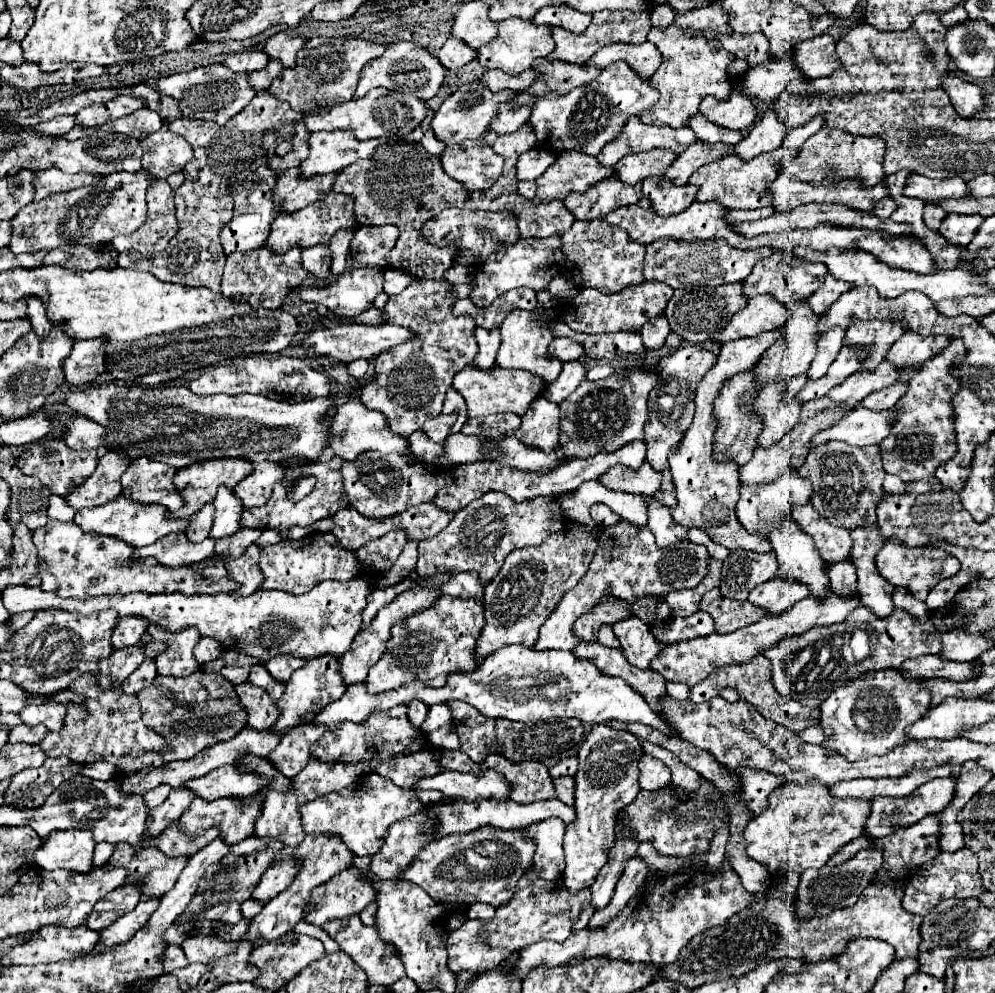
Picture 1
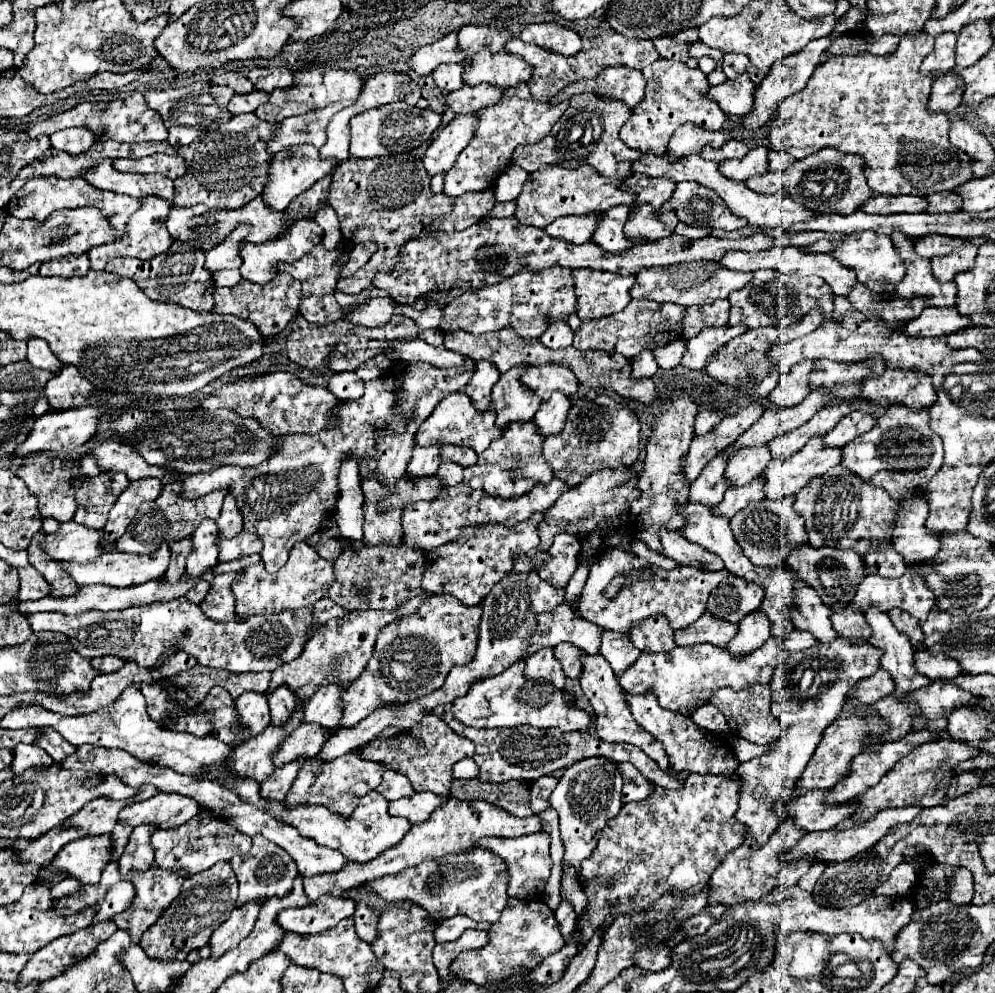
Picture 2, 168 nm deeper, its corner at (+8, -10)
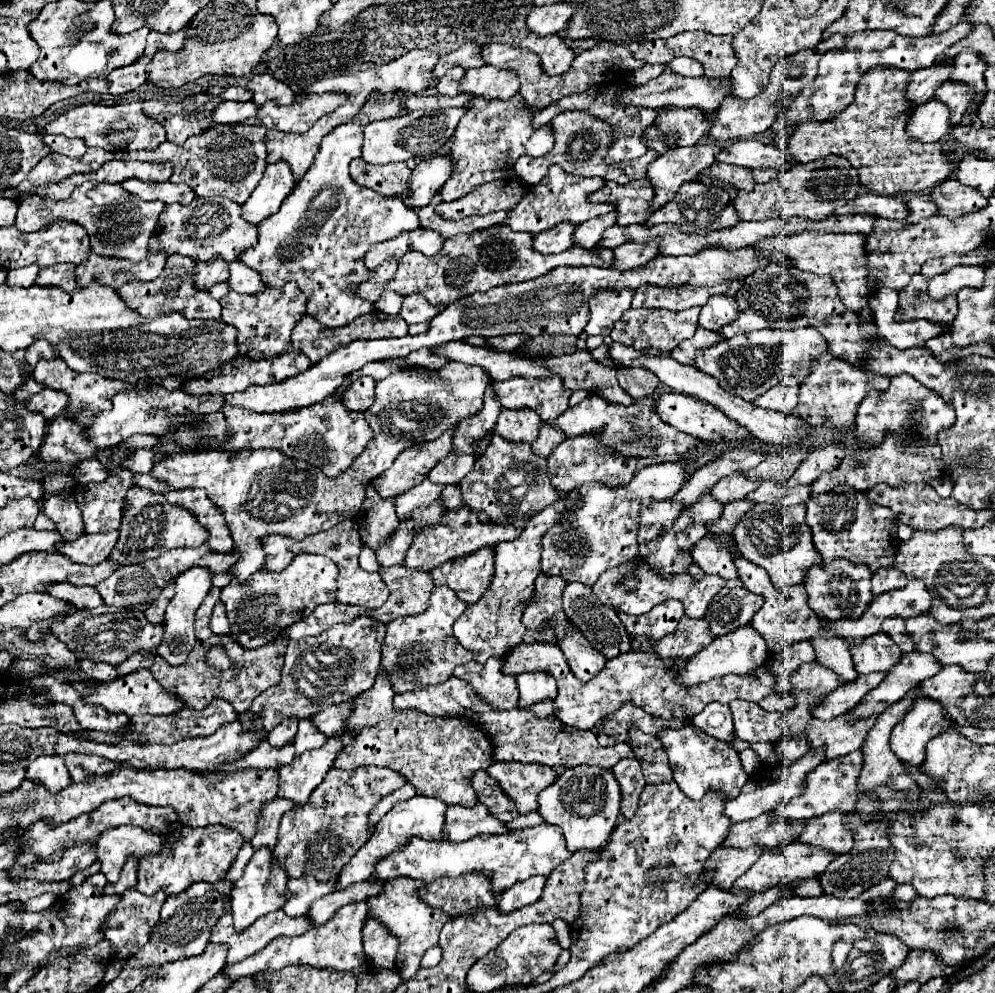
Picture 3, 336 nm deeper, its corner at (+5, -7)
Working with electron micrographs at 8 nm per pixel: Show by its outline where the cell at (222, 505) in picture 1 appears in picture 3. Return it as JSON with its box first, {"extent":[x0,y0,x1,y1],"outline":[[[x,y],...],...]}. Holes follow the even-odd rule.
{"extent":[157,566,213,666],"outline":[[[193,566],[193,570],[185,570],[185,574],[177,576],[175,596],[171,598],[167,612],[165,612],[165,636],[157,648],[157,654],[163,656],[173,666],[183,664],[187,660],[187,654],[193,650],[193,644],[195,644],[195,628],[193,628],[195,610],[199,608],[199,604],[203,602],[203,598],[211,590],[211,576],[213,576],[213,572],[205,570],[203,566]]]}

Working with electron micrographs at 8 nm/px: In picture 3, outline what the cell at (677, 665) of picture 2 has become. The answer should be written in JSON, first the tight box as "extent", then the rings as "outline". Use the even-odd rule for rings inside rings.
{"extent":[555,652,773,730],"outline":[[[627,652],[617,658],[607,660],[605,668],[589,682],[577,680],[573,674],[559,680],[559,694],[555,698],[555,714],[557,718],[573,728],[589,730],[601,718],[615,712],[621,702],[635,702],[635,706],[643,708],[647,714],[661,720],[687,720],[697,716],[709,702],[725,702],[729,704],[735,698],[761,702],[761,698],[773,692],[773,674],[769,674],[769,666],[757,666],[753,674],[729,674],[725,678],[715,678],[697,686],[683,686],[677,682],[677,670],[685,666],[687,658],[669,658],[669,662],[661,662],[657,654],[645,652]]]}

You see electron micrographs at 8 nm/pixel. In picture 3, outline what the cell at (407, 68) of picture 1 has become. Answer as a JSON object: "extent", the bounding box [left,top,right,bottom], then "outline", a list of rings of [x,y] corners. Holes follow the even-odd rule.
{"extent":[239,94,421,328],"outline":[[[395,94],[389,102],[369,98],[357,118],[331,130],[323,138],[305,178],[301,178],[297,188],[285,198],[279,212],[261,222],[257,246],[239,256],[241,262],[261,274],[267,286],[297,282],[307,296],[307,314],[329,328],[345,326],[373,310],[369,300],[355,296],[347,288],[369,276],[369,268],[363,264],[369,246],[421,226],[413,208],[407,208],[395,198],[385,198],[369,188],[361,188],[349,176],[349,162],[361,156],[363,126],[373,120],[399,116],[403,112],[403,100],[405,94]]]}

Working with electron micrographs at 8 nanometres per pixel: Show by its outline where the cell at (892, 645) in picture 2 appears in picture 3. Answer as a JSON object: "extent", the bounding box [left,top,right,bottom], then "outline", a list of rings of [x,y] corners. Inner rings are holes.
{"extent":[891,694,951,766],"outline":[[[917,694],[917,698],[913,698],[911,710],[905,712],[905,718],[891,732],[891,750],[897,754],[899,760],[917,766],[925,760],[927,742],[937,734],[945,732],[949,726],[951,726],[951,718],[947,710],[941,706],[941,702],[933,702],[933,698],[921,698],[921,694]]]}

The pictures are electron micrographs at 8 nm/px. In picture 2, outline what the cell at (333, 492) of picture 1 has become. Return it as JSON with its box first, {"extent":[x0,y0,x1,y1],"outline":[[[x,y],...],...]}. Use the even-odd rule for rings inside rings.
{"extent":[218,533,262,561],"outline":[[[238,533],[238,537],[230,539],[230,541],[218,541],[218,549],[220,561],[234,561],[240,559],[244,555],[252,555],[252,553],[260,553],[262,543],[256,537],[250,537],[248,533]]]}

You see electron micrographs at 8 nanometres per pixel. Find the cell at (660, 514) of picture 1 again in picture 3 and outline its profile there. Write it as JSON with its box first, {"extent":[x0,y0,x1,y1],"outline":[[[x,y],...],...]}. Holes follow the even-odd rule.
{"extent":[693,536,737,578],"outline":[[[711,536],[701,538],[693,546],[693,560],[705,574],[719,574],[723,578],[737,578],[737,568],[733,564],[733,556],[719,546]]]}

